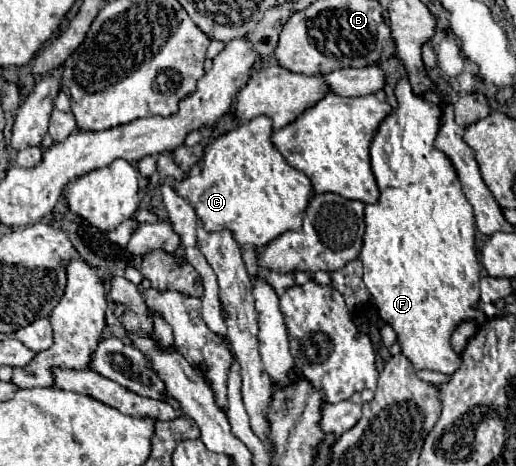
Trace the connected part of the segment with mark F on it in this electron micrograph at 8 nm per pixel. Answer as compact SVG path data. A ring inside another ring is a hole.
M400 80L398 86L396 86L396 98L398 98L398 108L392 110L390 116L386 116L386 120L380 124L374 140L372 140L372 146L370 146L370 156L372 156L372 172L376 176L376 182L378 182L378 188L380 188L380 200L376 204L368 204L366 206L366 232L364 232L364 244L362 244L362 252L360 252L360 260L364 264L364 284L378 308L378 314L380 318L390 324L398 336L398 344L402 348L402 354L418 368L426 368L426 370L436 370L436 372L442 372L442 374L454 374L462 360L460 360L460 354L456 354L450 346L450 336L452 332L456 330L458 324L462 322L476 322L476 324L484 324L486 322L486 316L482 314L482 310L478 308L478 300L480 300L480 290L478 290L478 280L480 280L480 264L478 264L478 258L476 258L476 226L474 226L474 214L472 214L472 206L470 202L466 200L462 188L460 188L460 182L458 182L458 176L456 176L456 170L452 166L452 162L448 160L448 156L444 152L438 152L434 148L434 140L436 140L436 134L438 134L438 128L440 128L440 94L434 90L434 92L426 92L422 96L414 94L408 80Z

